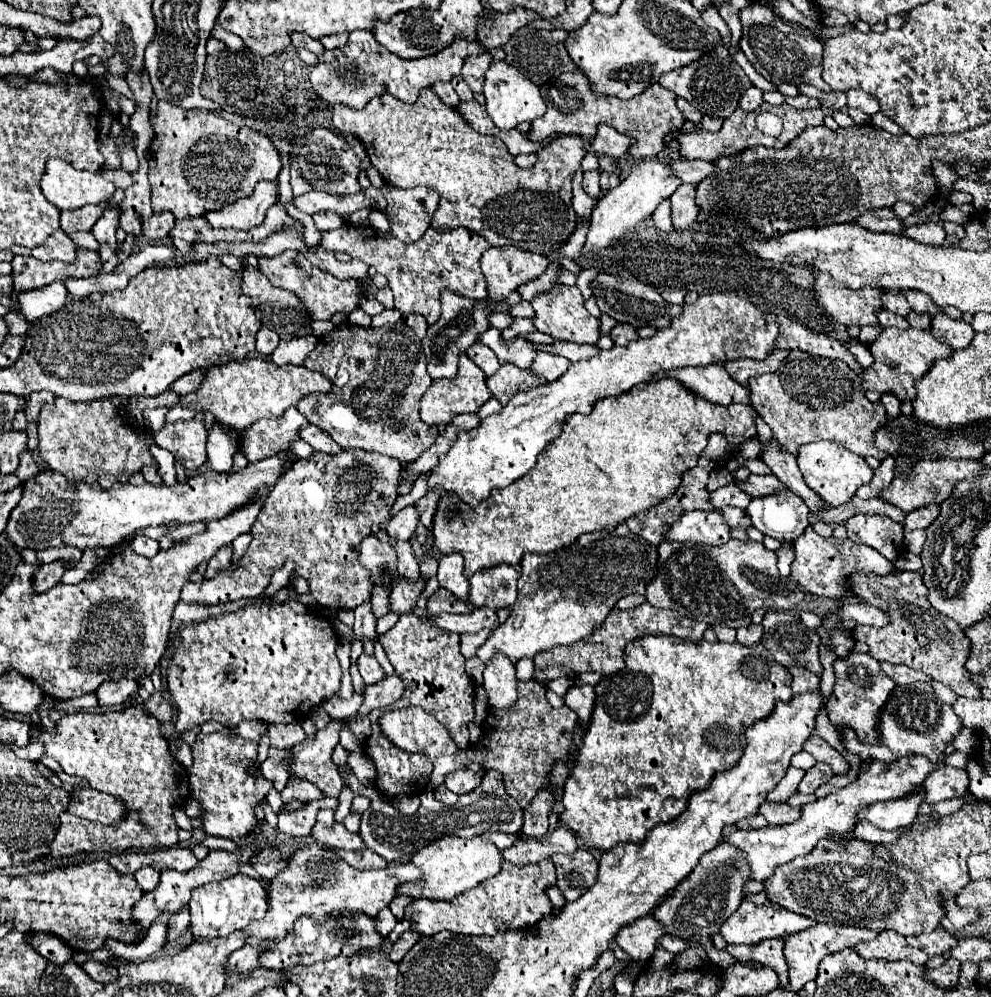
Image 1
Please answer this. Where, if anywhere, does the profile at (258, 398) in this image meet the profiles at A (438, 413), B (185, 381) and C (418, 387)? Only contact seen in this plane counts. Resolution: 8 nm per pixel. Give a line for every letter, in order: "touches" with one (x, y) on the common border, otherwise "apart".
A: apart
B: touches (197, 387)
C: touches (316, 392)

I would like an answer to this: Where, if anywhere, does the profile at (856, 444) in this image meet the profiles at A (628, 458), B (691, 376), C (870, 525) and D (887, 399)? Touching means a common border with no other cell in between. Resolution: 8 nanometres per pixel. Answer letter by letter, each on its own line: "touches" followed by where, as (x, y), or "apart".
A: touches (753, 407)
B: touches (750, 394)
C: apart
D: touches (885, 409)

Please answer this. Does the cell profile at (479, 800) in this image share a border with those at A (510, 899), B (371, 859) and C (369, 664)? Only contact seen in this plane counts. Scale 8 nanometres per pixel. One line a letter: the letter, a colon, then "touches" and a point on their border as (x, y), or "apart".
A: apart
B: touches (378, 854)
C: apart

